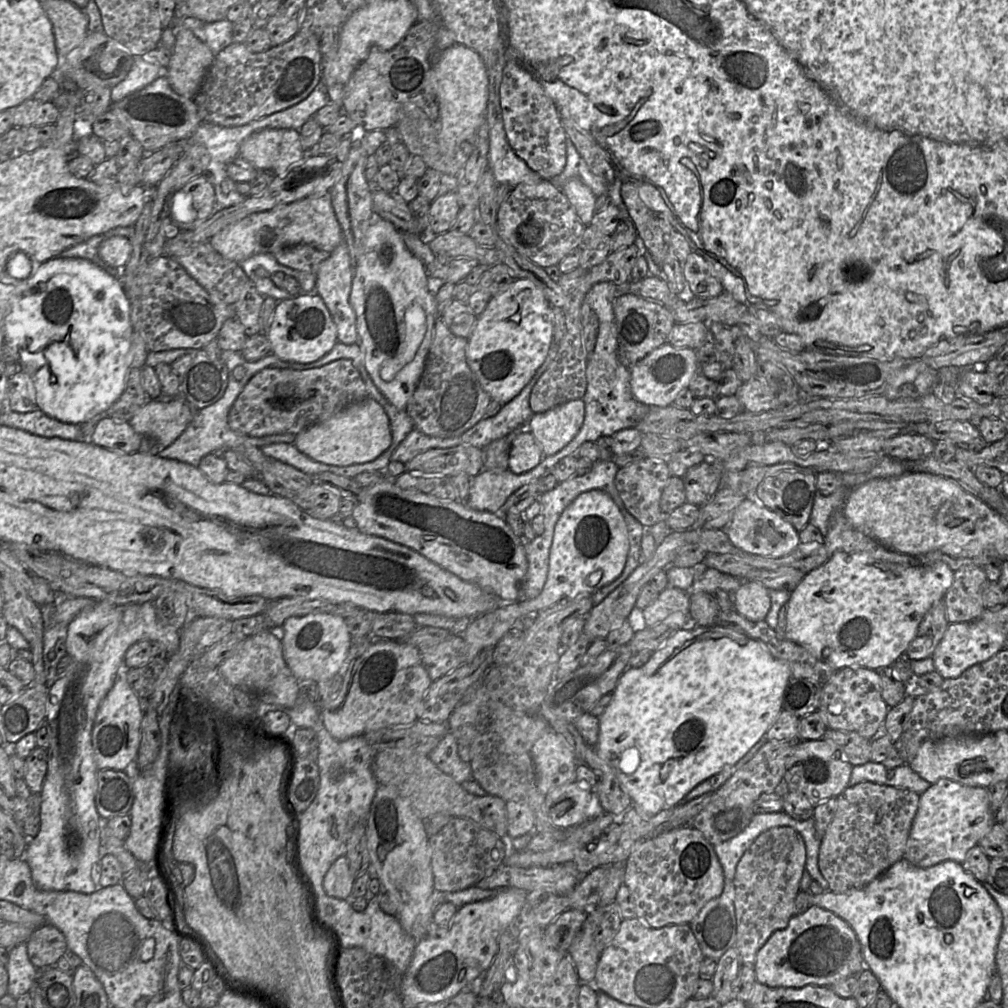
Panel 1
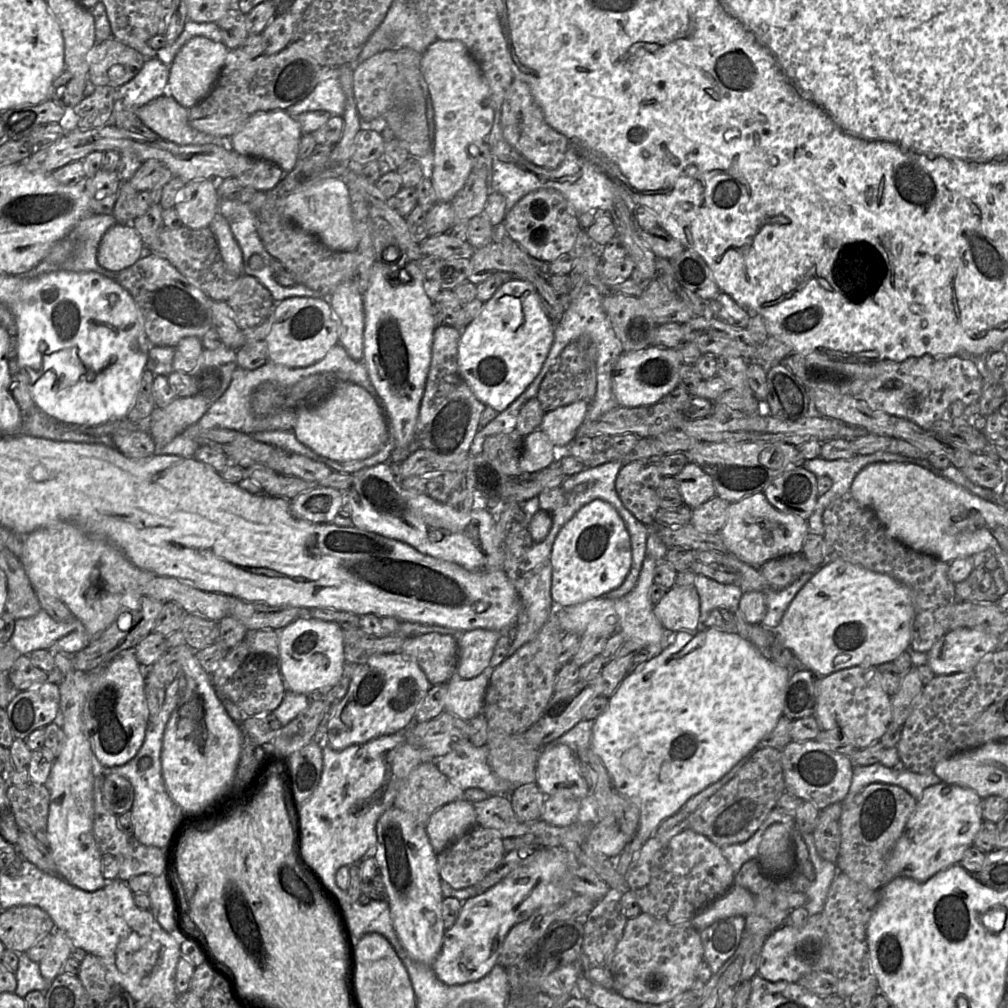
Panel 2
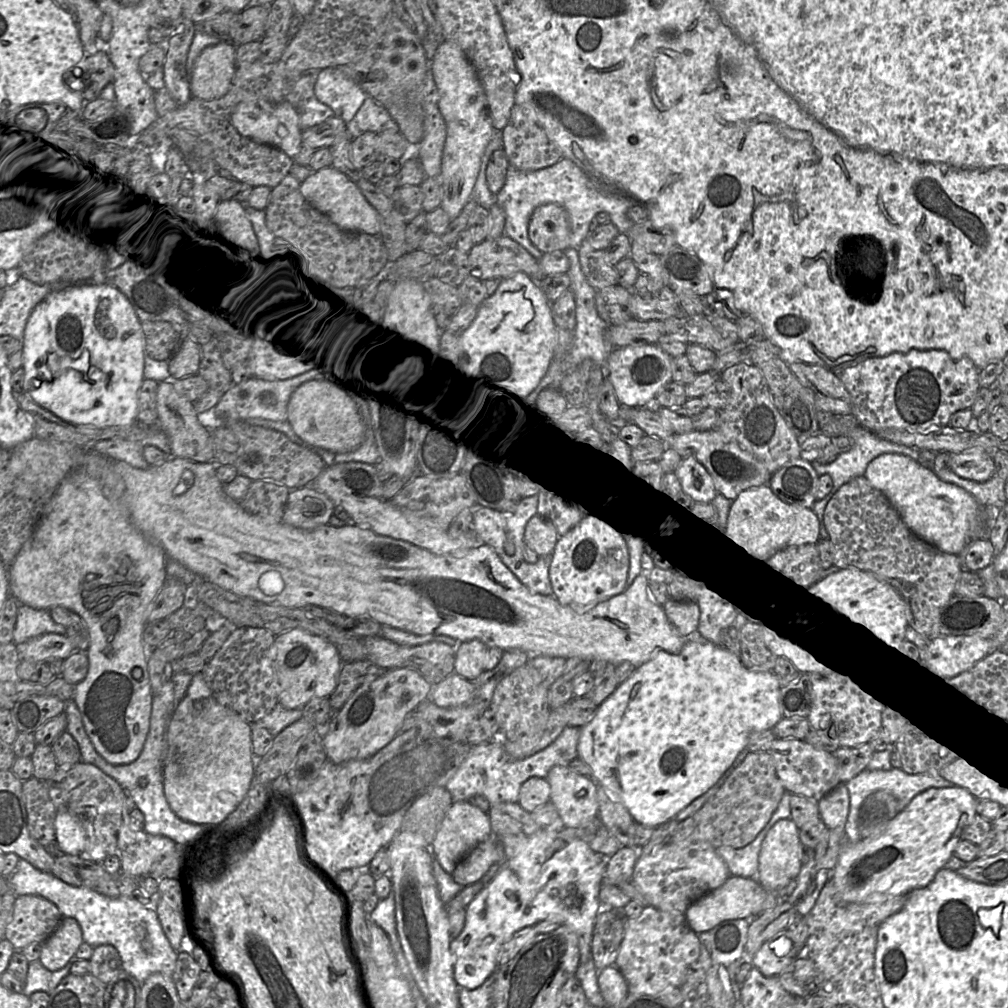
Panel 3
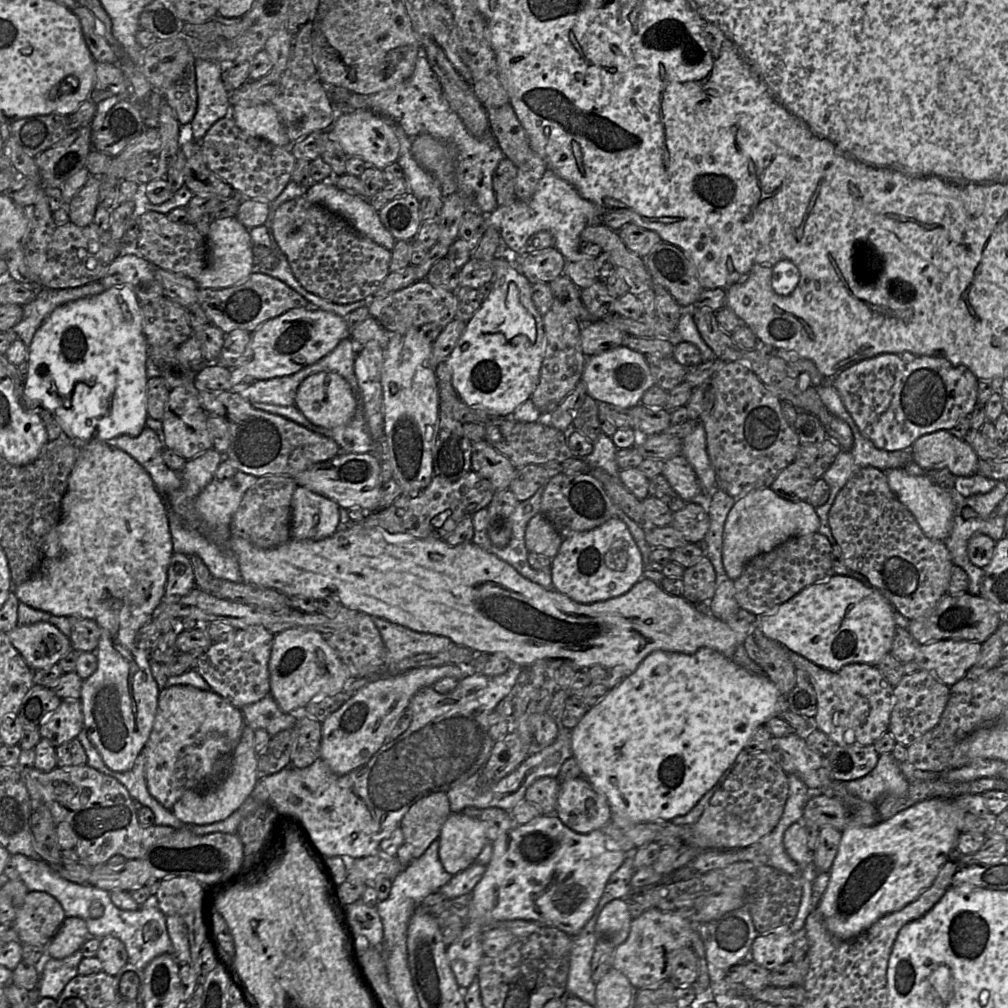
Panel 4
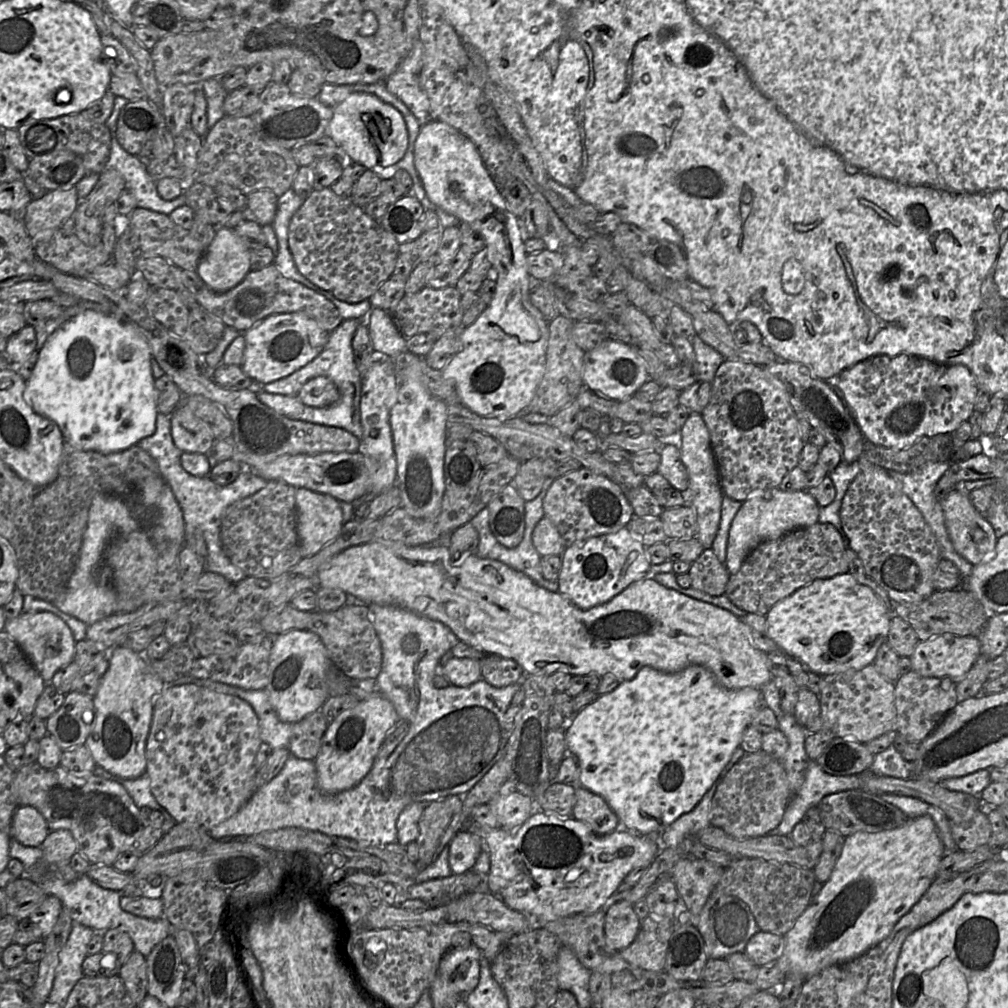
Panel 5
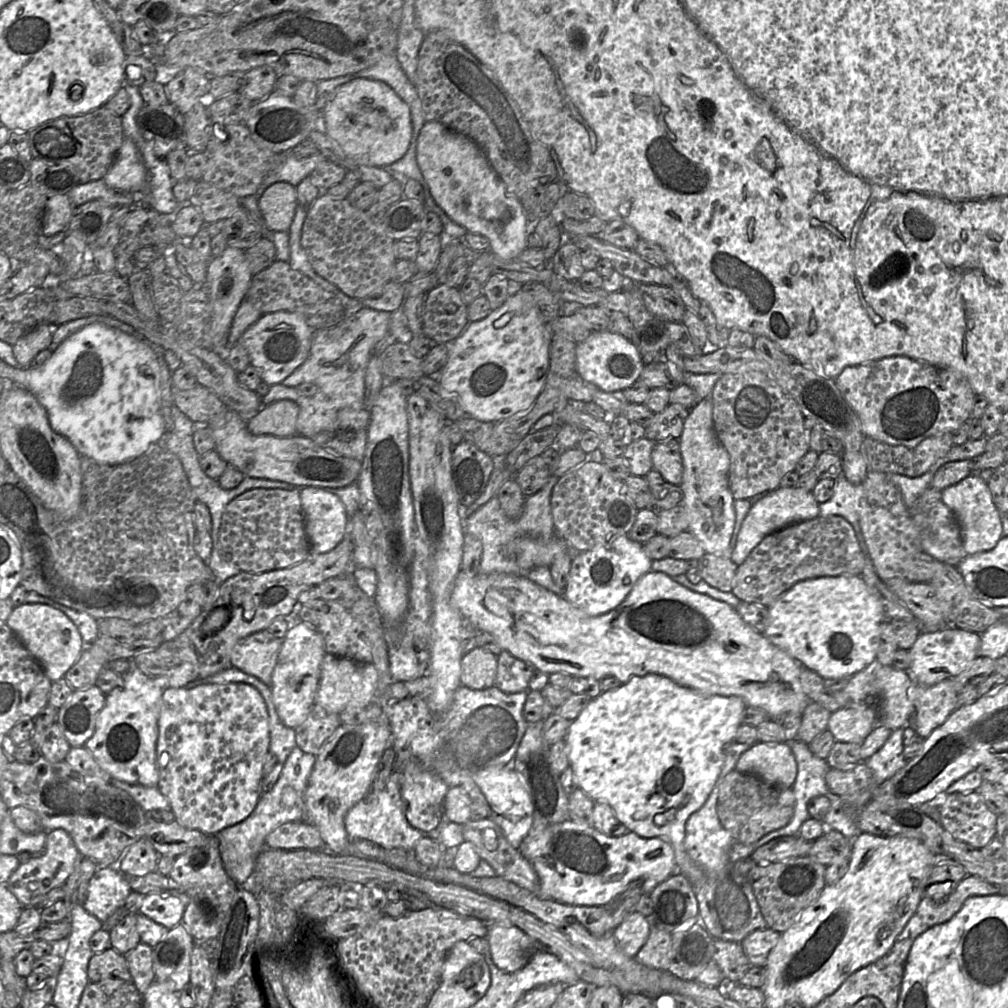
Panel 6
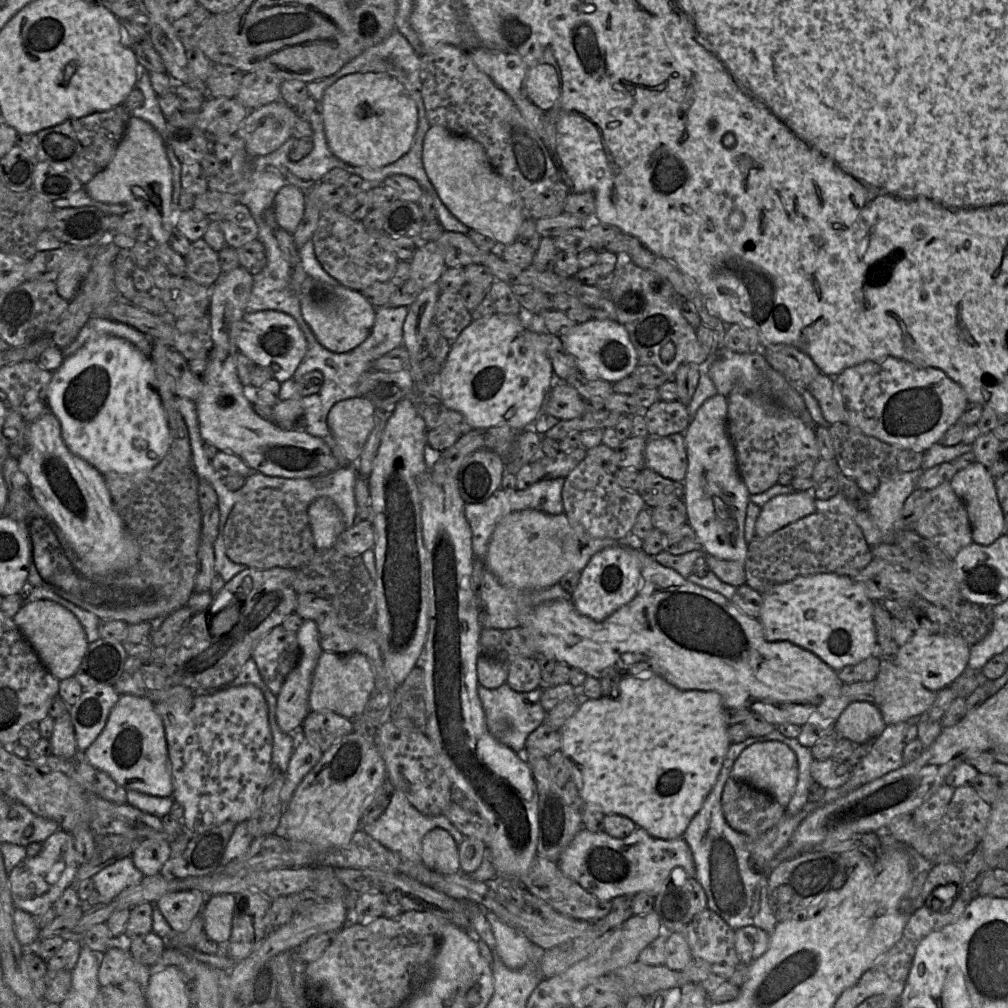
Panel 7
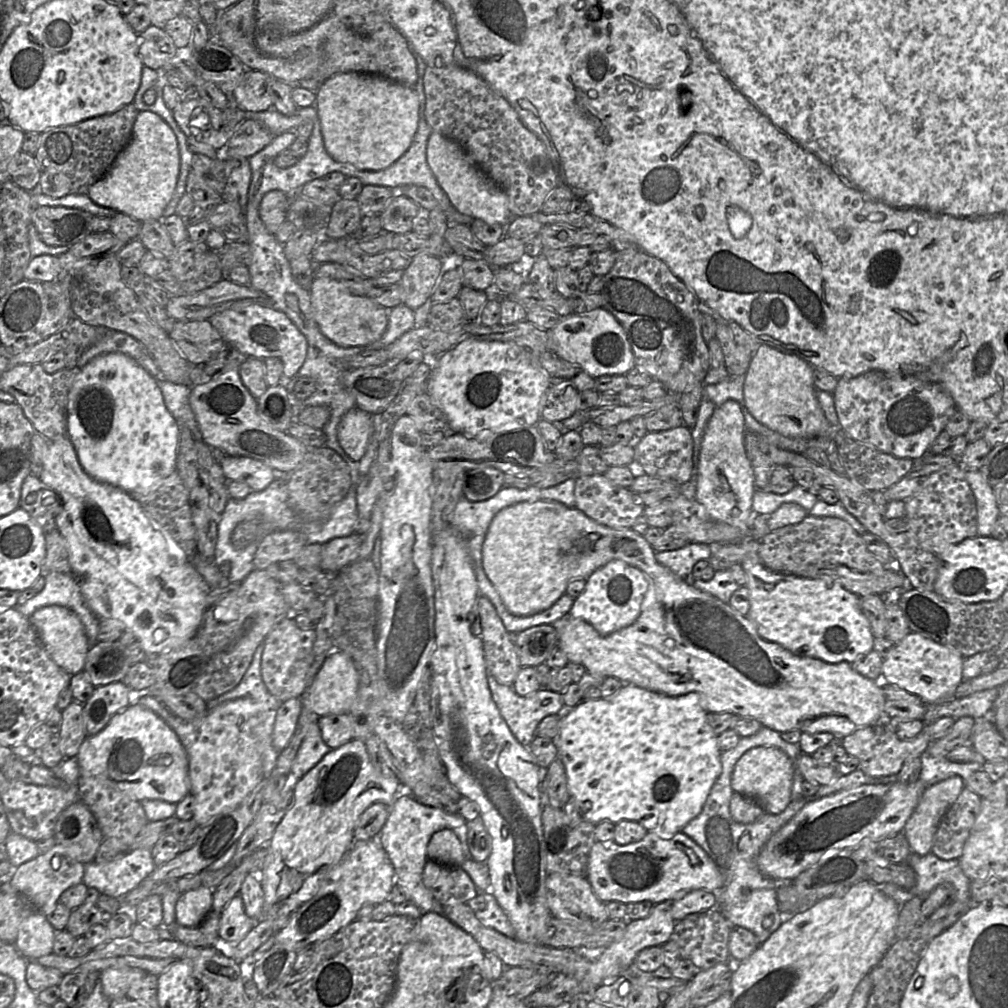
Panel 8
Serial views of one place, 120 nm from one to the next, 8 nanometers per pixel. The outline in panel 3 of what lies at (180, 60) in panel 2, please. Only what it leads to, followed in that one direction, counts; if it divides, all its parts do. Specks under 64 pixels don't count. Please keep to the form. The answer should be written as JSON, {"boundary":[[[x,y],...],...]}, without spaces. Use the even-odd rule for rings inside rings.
{"boundary":[[[209,45],[196,58],[190,74],[190,98],[213,101],[230,89],[235,73],[235,45]]]}

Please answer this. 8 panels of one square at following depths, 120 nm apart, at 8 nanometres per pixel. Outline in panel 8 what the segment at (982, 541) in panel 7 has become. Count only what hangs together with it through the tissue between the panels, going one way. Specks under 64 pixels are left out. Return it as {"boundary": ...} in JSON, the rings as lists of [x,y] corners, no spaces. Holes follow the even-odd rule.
{"boundary":[[[966,470],[966,480],[976,500],[978,536],[991,536],[1000,516],[994,489],[979,470]]]}

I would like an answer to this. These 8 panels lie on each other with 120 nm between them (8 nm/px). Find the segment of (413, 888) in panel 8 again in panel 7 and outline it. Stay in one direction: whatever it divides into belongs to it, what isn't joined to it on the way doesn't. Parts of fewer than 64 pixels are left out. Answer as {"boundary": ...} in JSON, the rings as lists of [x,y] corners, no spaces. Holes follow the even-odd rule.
{"boundary":[[[398,790],[393,792],[388,807],[377,820],[360,827],[360,829],[384,847],[415,863],[421,862],[422,839],[424,835],[435,828],[446,830],[458,846],[465,839],[463,834],[444,814],[438,816],[423,815]]]}

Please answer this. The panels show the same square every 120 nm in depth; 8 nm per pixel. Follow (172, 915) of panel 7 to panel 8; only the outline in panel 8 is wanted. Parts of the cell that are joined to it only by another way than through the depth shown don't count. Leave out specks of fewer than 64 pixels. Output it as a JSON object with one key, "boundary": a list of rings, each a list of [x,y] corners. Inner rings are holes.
{"boundary":[[[208,887],[192,889],[180,895],[175,906],[176,923],[199,927],[212,909],[213,891]]]}

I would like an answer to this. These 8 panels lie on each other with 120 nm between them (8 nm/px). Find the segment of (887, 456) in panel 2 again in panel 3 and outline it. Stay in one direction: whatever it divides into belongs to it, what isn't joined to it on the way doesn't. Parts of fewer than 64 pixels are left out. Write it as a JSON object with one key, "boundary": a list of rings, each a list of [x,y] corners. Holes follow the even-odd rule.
{"boundary":[[[861,425],[852,426],[851,431],[849,431],[848,433],[848,438],[851,440],[851,445],[852,445],[851,449],[848,450],[847,452],[843,452],[839,454],[833,462],[829,464],[820,464],[817,461],[810,462],[818,476],[827,474],[832,479],[832,489],[829,492],[829,494],[825,498],[815,501],[811,508],[814,514],[817,516],[817,519],[819,522],[819,538],[820,539],[824,539],[824,540],[828,539],[828,533],[823,523],[823,515],[824,515],[824,510],[827,503],[829,502],[831,497],[834,495],[834,493],[842,485],[849,482],[853,478],[864,475],[868,464],[874,458],[883,454],[899,454],[899,455],[905,455],[907,457],[910,457],[915,461],[918,460],[919,450],[883,440],[879,438],[876,434],[874,434],[873,432],[865,429]]]}

